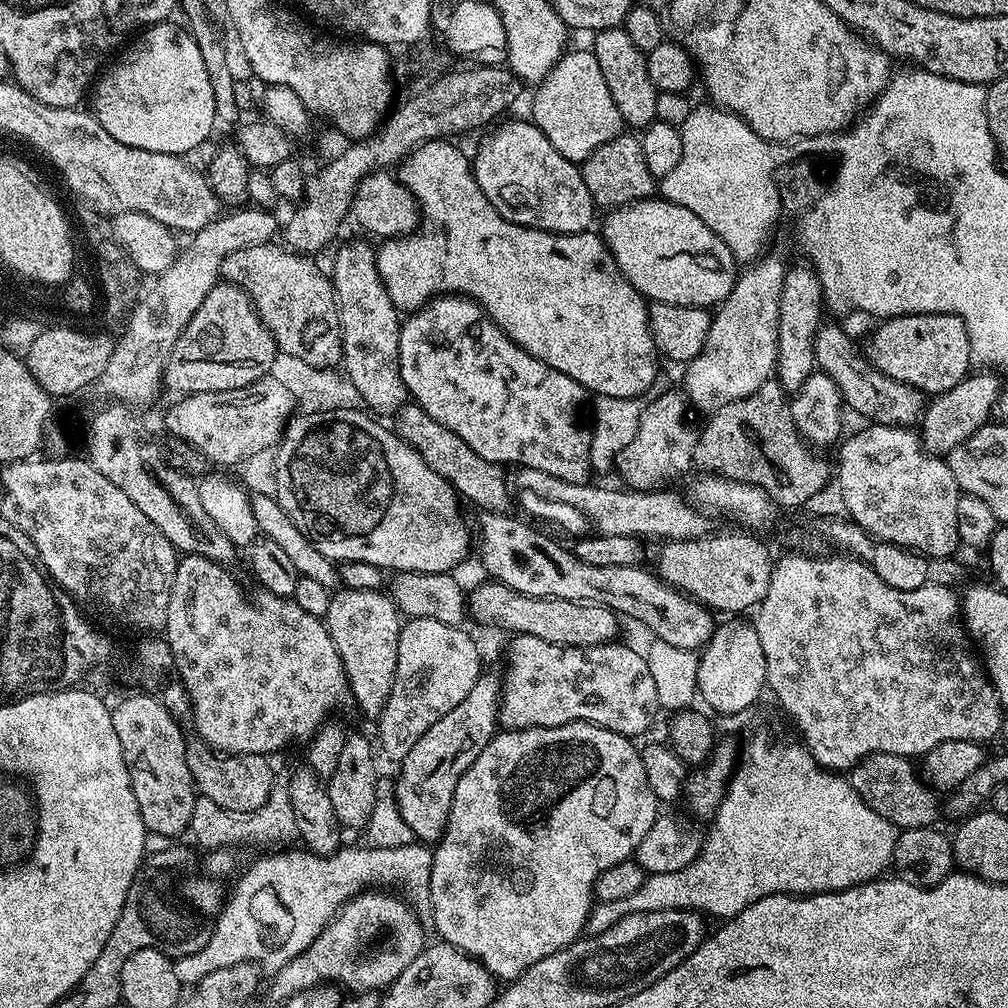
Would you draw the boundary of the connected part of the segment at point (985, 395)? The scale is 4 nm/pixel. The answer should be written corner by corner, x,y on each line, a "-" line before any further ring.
980,370
977,373
977,376
975,374
965,376
962,382
958,382
958,386
939,393
933,399
936,401
933,404
931,401
925,407
918,432
924,441
924,448
933,456
947,457
948,453
953,452
959,444
966,442
970,434
974,434
993,419
994,409
1000,399
1001,377
992,370

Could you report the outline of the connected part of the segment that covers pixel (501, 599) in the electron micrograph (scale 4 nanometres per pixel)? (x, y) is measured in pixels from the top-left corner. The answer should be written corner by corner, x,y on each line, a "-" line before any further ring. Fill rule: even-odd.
487,582
467,593
467,615
475,623
500,627
508,634
542,638
558,646
589,648
617,639
617,613
601,604
583,604
580,600
562,598
538,598
530,594
518,594
510,586
499,582

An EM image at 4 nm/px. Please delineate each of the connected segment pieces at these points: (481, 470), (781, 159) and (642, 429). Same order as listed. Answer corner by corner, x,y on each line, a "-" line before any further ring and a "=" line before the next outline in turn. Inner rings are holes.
405,403
394,417
394,431
411,448
418,450
418,454
422,454
426,466
430,466
434,474
442,474
442,478
446,478
446,482
450,482
455,488
456,495
467,503
469,500
476,510
507,513
511,509
508,508
512,504
511,498
508,497
510,480
509,477
508,480
504,477
505,469
474,454
474,450
470,450
470,446
466,446
466,442
462,442
462,438
458,438
454,430
446,430
442,422
434,422
434,418
430,418
430,414
426,414
426,410
422,410
419,404
=
711,102
697,103
690,118
680,127
682,134
682,162
670,170
670,174
659,177
658,192
663,199
678,206
686,206
690,214
702,218
726,246
737,262
755,262
765,251
764,243
772,236
772,227
780,216
780,189
776,174
786,164
793,163
798,153
784,142
764,140
735,112
717,108
=
669,390
653,395
644,405
644,413
638,426
638,434
634,434
634,442
622,450
619,460
616,461
615,471
625,480
623,483
629,489
637,492
650,492
661,487
663,480
676,480
679,476
687,477
688,471
694,468
694,450
696,449
696,438
698,435
697,425
688,421
690,405
687,396
680,390

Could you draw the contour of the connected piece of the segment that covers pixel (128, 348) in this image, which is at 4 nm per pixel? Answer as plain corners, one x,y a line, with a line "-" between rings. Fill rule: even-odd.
242,206
228,216
217,217
206,227
193,233
190,244
177,253
168,269
157,275
150,290
139,297
132,311
127,313
128,325
124,333
112,345
110,362
100,376
98,388
116,402
129,406
148,404
162,392
164,364
174,342
183,336
190,318
202,310
202,299
218,282
220,266
224,257
234,250
252,244
267,244
277,235
276,216
264,206

